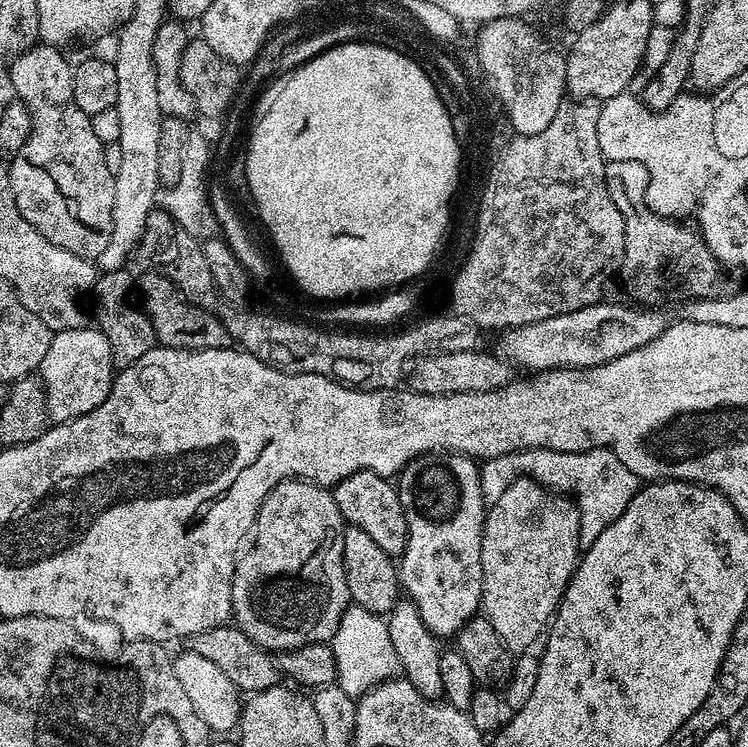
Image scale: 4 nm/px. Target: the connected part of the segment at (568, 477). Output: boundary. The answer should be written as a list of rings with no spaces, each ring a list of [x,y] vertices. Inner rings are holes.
[[[527,448],[524,452],[512,452],[487,461],[480,469],[485,489],[495,484],[501,489],[509,488],[518,478],[537,480],[545,488],[561,494],[574,494],[576,507],[580,509],[580,543],[591,545],[610,522],[614,522],[630,506],[632,499],[642,487],[640,477],[634,474],[609,448],[595,448],[589,452],[559,452],[549,448]]]

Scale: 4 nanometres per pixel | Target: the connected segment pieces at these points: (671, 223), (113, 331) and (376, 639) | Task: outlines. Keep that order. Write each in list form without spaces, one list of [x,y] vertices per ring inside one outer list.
[[[609,160],[604,165],[604,173],[610,198],[614,198],[614,206],[618,206],[618,214],[622,214],[626,230],[626,246],[618,280],[624,283],[625,290],[637,305],[679,305],[689,300],[713,300],[729,295],[729,273],[723,264],[716,261],[699,231],[691,227],[679,228],[675,219],[659,216],[646,203],[648,171],[642,162]]]
[[[127,267],[110,268],[101,271],[97,275],[94,285],[94,320],[100,332],[106,334],[106,338],[112,347],[112,362],[117,369],[129,368],[142,358],[150,349],[157,347],[156,331],[150,322],[150,318],[144,313],[143,307],[132,305],[134,300],[134,276],[128,273]]]
[[[350,606],[342,614],[342,622],[338,622],[338,630],[330,643],[340,688],[354,698],[363,696],[371,688],[397,675],[398,661],[394,654],[394,642],[390,642],[388,622],[383,616]]]

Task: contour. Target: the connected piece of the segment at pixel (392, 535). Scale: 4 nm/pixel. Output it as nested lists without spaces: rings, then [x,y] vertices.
[[[362,470],[339,480],[331,489],[331,493],[334,502],[338,502],[338,510],[351,527],[366,530],[370,539],[379,548],[386,550],[388,556],[398,558],[402,555],[408,541],[406,514],[402,510],[397,485],[389,477]]]

